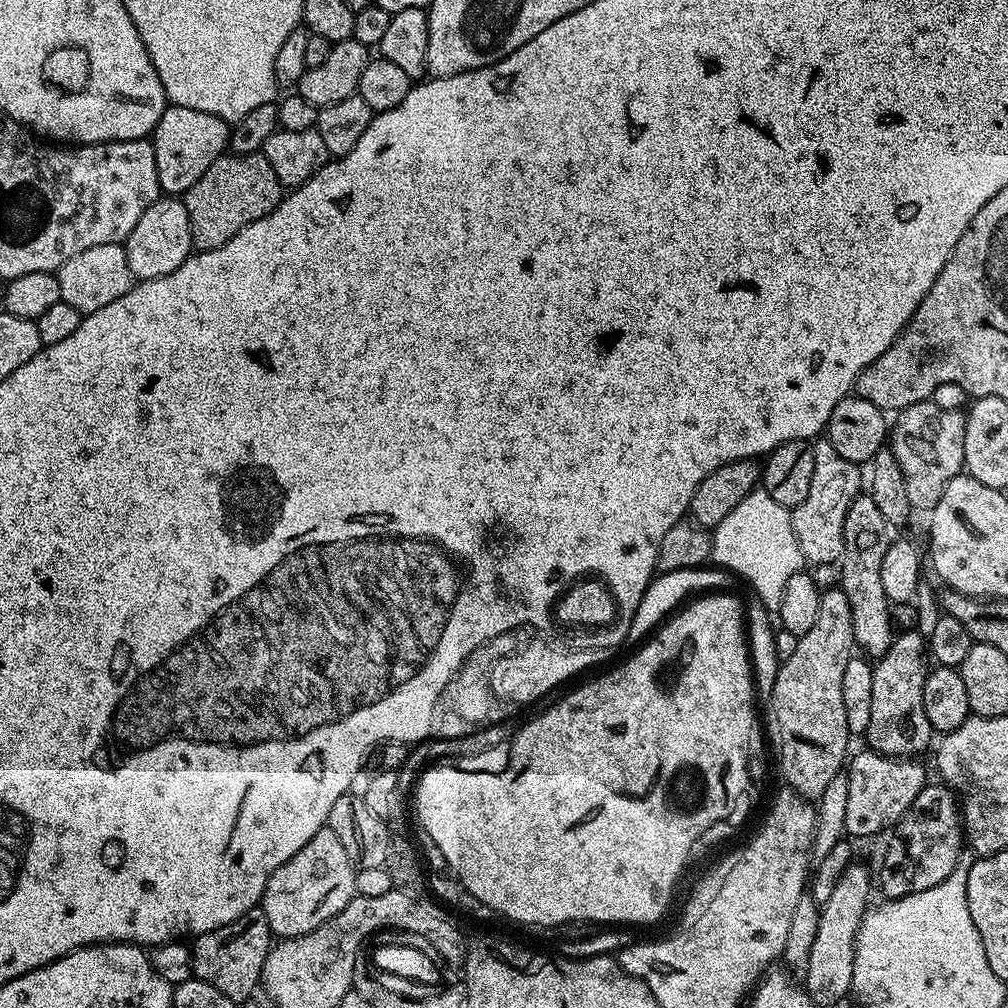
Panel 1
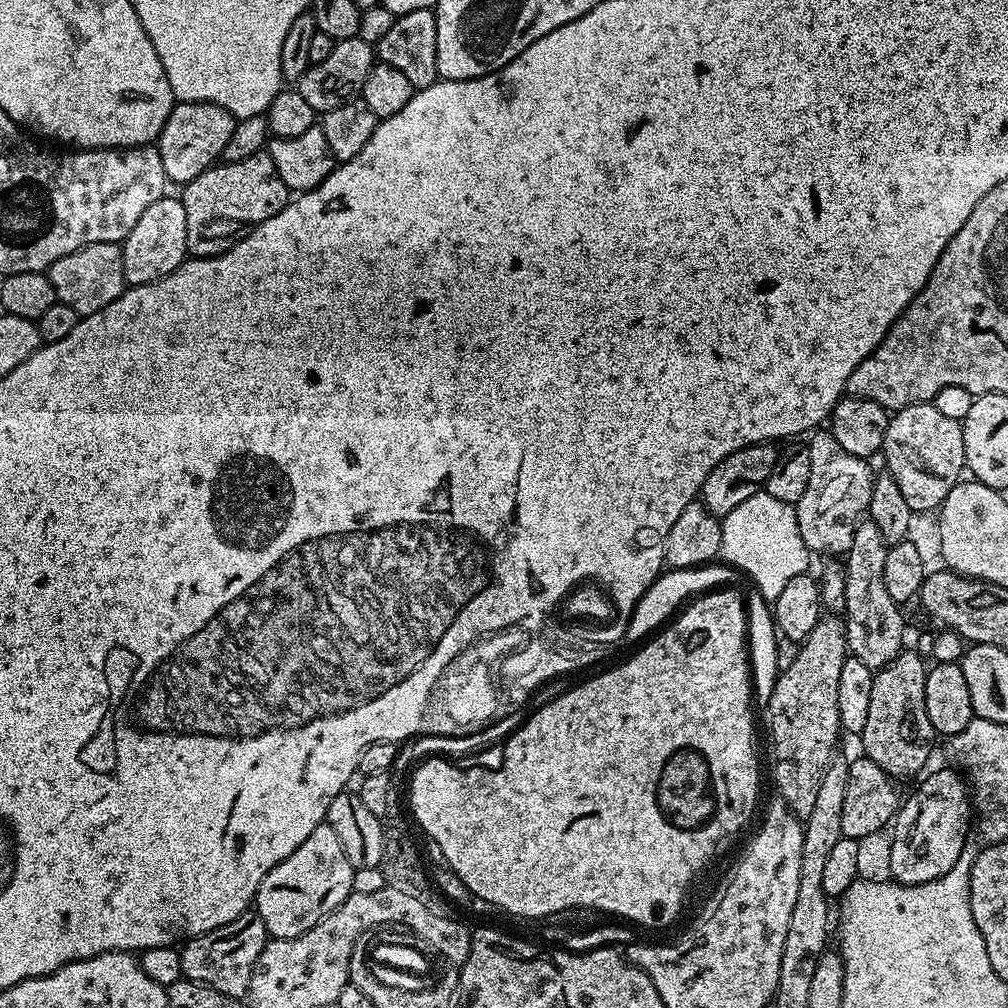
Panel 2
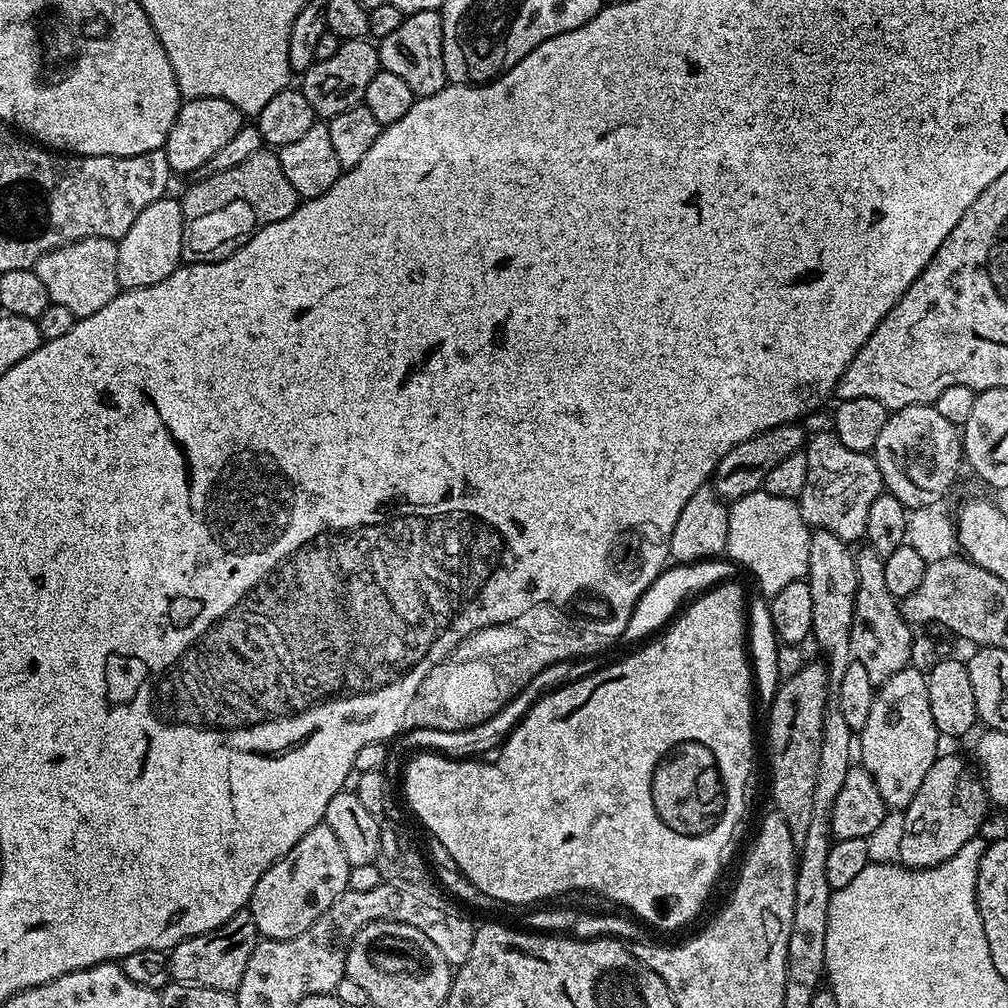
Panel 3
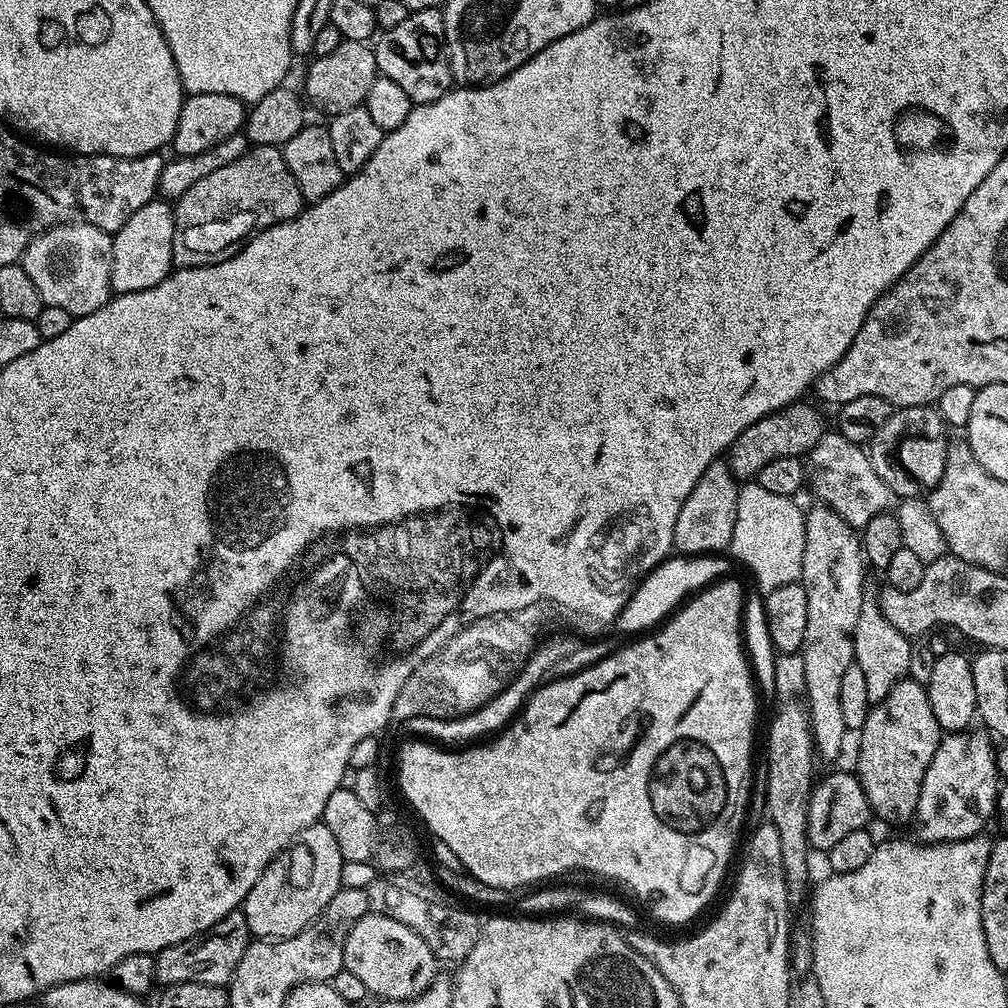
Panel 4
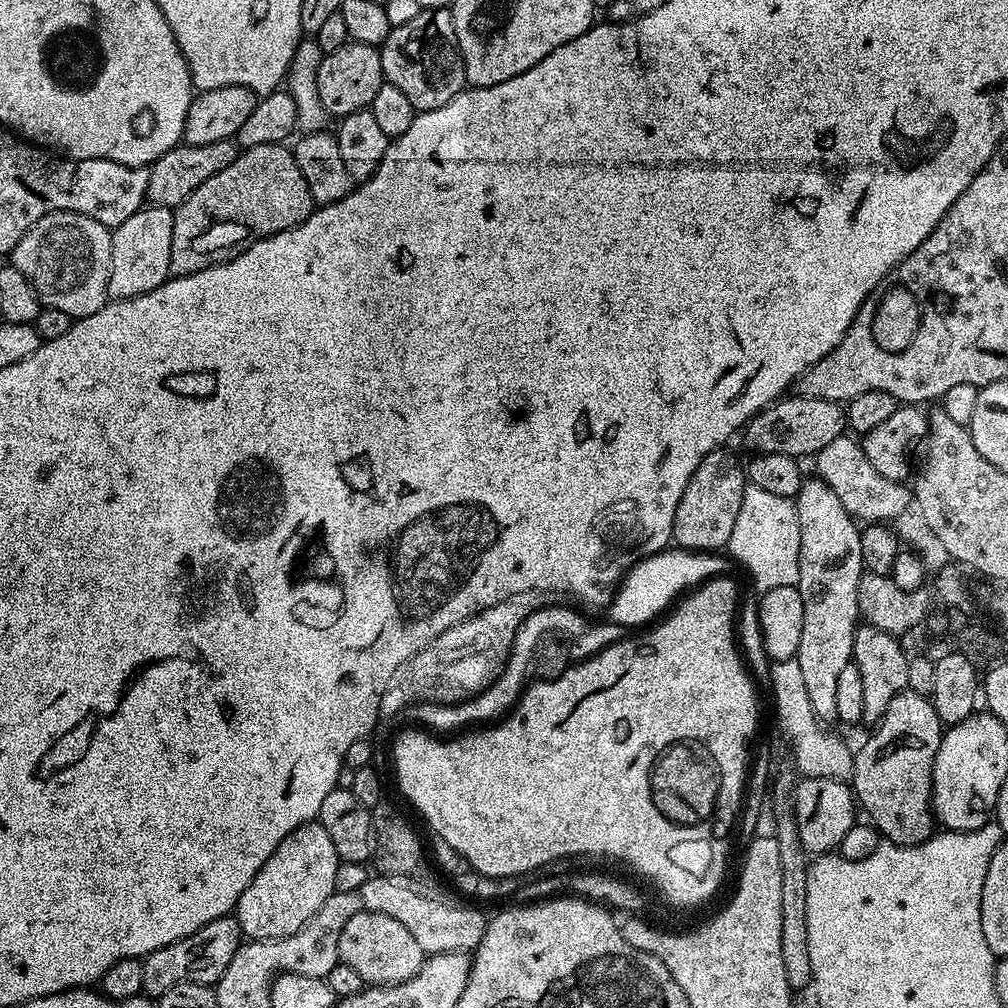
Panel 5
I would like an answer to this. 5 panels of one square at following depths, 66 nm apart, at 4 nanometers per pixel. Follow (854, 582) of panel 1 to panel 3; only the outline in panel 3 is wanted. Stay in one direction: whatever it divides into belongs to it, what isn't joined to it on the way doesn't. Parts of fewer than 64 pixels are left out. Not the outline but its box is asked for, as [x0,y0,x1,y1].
[850,546,914,686]

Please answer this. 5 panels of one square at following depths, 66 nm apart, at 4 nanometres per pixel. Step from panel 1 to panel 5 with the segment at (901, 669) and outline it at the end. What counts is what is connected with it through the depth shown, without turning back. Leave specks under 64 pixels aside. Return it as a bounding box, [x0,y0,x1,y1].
[850,690,942,846]

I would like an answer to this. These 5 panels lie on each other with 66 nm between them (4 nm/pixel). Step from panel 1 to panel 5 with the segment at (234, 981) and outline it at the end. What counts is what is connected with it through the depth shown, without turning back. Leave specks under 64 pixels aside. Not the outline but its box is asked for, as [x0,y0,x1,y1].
[143,914,241,998]

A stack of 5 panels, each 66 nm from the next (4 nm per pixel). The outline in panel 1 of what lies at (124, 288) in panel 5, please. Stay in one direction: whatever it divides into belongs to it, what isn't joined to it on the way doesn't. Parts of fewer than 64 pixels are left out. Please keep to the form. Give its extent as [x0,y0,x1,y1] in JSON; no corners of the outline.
[123,194,192,281]

